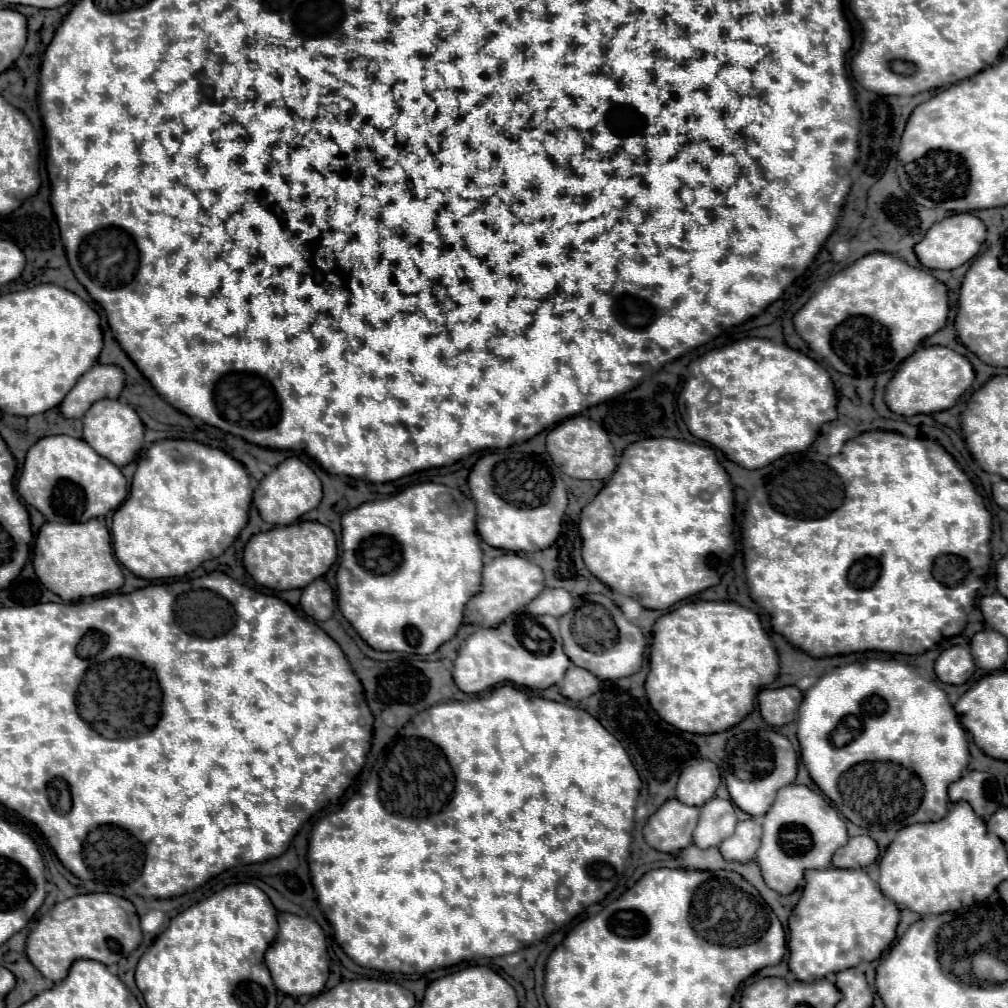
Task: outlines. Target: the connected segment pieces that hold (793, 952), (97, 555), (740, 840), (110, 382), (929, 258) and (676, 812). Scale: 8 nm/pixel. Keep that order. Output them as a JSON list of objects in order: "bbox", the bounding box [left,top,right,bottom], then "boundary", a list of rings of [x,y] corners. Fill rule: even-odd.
[{"bbox":[788,868,900,982],"boundary":[[[838,868],[806,870],[804,878],[806,886],[802,890],[802,896],[788,918],[788,932],[790,932],[788,966],[790,972],[796,976],[796,980],[814,982],[830,972],[854,968],[860,962],[872,962],[880,958],[880,954],[894,942],[900,910],[890,898],[884,898],[884,894],[880,894],[880,888],[876,886],[874,880],[868,878],[864,870],[838,870]]]},{"bbox":[34,518,124,600],"boundary":[[[92,518],[88,522],[46,522],[34,544],[34,572],[38,580],[58,594],[62,600],[78,600],[88,596],[98,596],[104,592],[116,592],[124,584],[122,570],[114,558],[110,544],[110,534],[102,518]]]},{"bbox":[718,820,762,864],"boundary":[[[756,820],[738,822],[736,832],[730,838],[726,838],[718,846],[718,850],[724,856],[724,860],[746,864],[756,858],[760,838],[762,838],[762,826]]]},{"bbox":[58,364,124,418],"boundary":[[[94,364],[86,374],[82,374],[76,386],[66,394],[58,406],[64,418],[82,418],[92,402],[100,398],[118,398],[124,388],[124,372],[118,366]]]},{"bbox":[914,214,986,270],"boundary":[[[954,214],[944,218],[942,222],[936,222],[926,236],[914,246],[914,252],[918,256],[918,262],[926,268],[938,268],[938,270],[954,270],[962,264],[966,264],[970,258],[974,258],[986,240],[986,226],[980,218],[972,214]]]},{"bbox":[644,802,700,854],"boundary":[[[664,802],[644,826],[644,840],[648,846],[660,852],[676,854],[692,844],[692,830],[696,828],[700,810],[684,806],[682,802]]]}]

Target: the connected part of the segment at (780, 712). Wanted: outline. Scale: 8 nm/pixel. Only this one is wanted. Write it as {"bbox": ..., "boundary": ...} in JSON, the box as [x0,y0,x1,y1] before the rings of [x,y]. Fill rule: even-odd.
{"bbox":[758,686,802,726],"boundary":[[[784,686],[778,690],[762,690],[758,694],[758,708],[766,724],[784,726],[796,718],[798,704],[802,702],[802,692],[794,686]]]}

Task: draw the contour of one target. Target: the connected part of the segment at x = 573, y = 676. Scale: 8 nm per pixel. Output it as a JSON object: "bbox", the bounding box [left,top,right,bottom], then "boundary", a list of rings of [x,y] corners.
{"bbox":[560,666,600,702],"boundary":[[[570,666],[566,670],[560,694],[564,698],[578,702],[596,694],[598,690],[600,690],[600,680],[594,674],[588,674],[588,670],[580,670],[578,666]]]}

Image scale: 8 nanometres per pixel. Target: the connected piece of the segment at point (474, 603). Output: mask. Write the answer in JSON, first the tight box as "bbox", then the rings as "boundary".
{"bbox":[464,554,544,626],"boundary":[[[504,554],[488,562],[482,570],[482,590],[470,598],[464,610],[464,618],[474,626],[498,626],[508,614],[522,610],[536,594],[544,590],[544,574],[542,568],[520,558],[518,554]]]}

